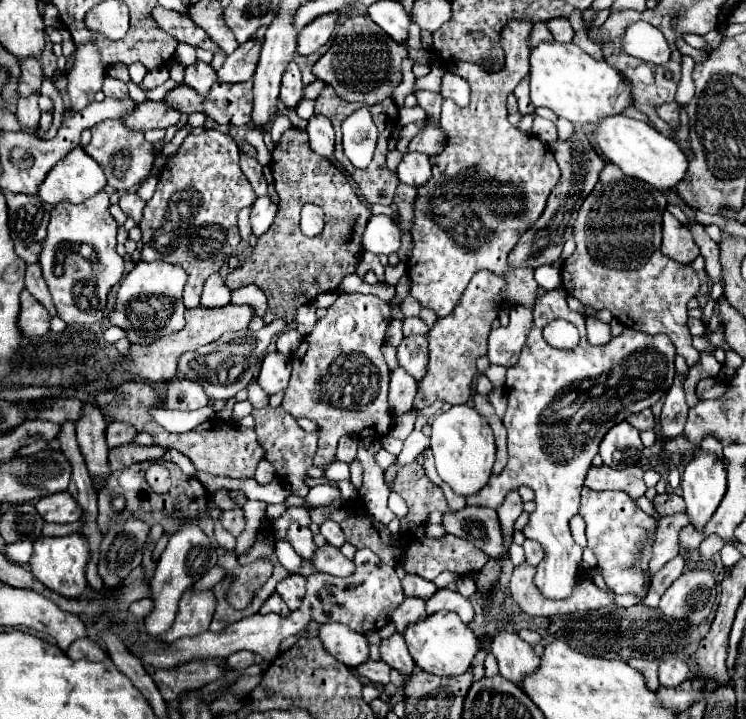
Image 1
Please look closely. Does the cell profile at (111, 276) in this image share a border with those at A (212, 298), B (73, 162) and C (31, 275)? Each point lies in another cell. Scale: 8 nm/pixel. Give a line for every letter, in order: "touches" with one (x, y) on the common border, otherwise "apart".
A: apart
B: touches (77, 202)
C: touches (47, 287)

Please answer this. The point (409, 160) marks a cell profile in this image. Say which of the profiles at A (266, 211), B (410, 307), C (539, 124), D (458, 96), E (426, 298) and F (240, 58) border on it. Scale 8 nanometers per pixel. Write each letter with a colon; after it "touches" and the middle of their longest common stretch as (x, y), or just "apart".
A: apart
B: apart
C: apart
D: apart
E: touches (430, 175)
F: apart

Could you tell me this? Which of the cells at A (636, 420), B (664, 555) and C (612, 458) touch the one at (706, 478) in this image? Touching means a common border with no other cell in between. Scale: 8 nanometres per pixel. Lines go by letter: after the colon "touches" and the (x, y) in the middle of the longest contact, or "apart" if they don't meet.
A: apart
B: touches (688, 516)
C: apart

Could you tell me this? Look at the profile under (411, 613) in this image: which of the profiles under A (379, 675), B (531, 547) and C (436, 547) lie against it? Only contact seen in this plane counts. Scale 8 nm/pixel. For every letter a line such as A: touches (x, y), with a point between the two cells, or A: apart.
A: apart
B: apart
C: apart

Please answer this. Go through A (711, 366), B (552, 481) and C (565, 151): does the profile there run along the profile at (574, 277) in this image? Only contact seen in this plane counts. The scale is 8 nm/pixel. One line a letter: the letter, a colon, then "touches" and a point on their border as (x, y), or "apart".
A: touches (698, 361)
B: touches (655, 334)
C: touches (586, 197)

